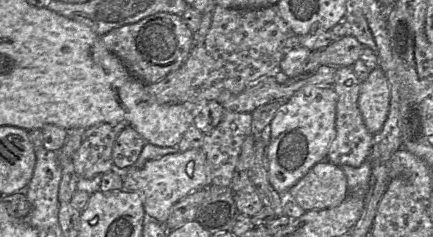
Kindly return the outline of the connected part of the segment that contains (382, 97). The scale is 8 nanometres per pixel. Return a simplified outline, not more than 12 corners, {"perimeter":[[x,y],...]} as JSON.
{"perimeter":[[381,67],[361,83],[358,105],[373,135],[384,126],[390,86]]}

